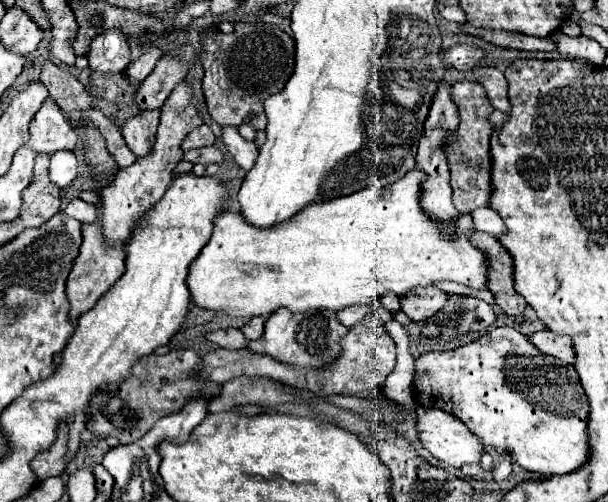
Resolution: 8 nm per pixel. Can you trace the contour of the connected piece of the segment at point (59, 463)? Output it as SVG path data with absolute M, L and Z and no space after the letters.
M61 422L59 430L57 430L57 438L53 442L53 448L41 452L39 456L35 456L35 460L31 460L33 474L39 480L37 484L41 484L45 478L63 474L63 470L67 468L67 462L65 462L67 442L69 442L69 428L65 422Z

